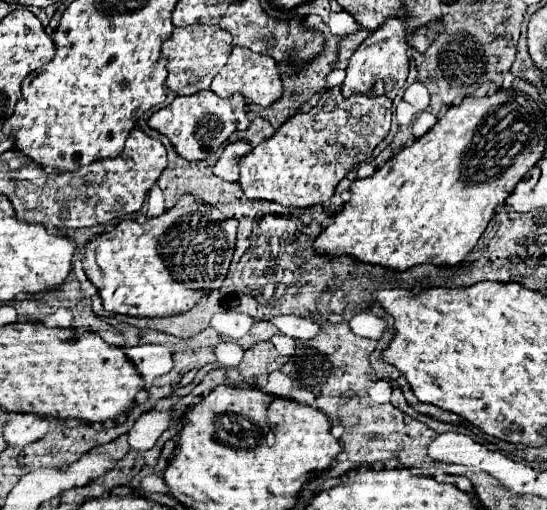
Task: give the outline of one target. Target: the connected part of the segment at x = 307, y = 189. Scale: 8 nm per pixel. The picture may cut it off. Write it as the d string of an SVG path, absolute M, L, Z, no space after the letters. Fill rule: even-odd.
M341 86L329 88L321 94L319 102L309 112L297 112L287 120L269 140L255 146L247 156L241 160L241 178L239 184L247 198L259 198L259 200L271 200L281 206L293 206L293 208L307 208L313 204L327 202L335 186L345 178L349 170L353 170L357 164L365 162L373 148L387 136L391 126L391 100L387 96L367 96L367 94L355 94L345 98L341 92Z

